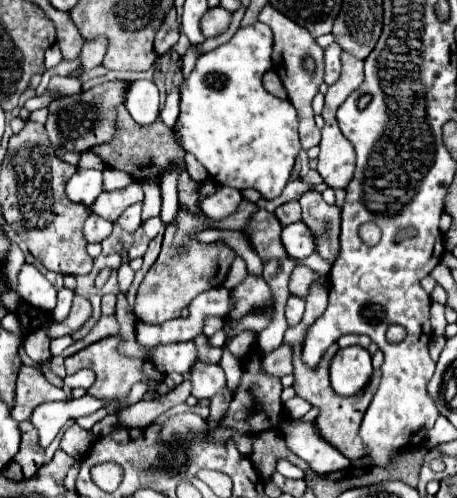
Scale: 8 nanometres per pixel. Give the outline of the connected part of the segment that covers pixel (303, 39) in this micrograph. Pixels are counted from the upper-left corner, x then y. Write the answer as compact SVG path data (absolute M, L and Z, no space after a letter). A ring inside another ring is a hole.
M266 4L262 8L258 20L262 24L268 24L272 28L272 32L274 32L274 52L272 52L274 70L282 78L282 82L284 82L284 86L288 90L288 100L298 110L300 142L302 142L302 148L308 150L308 148L312 148L312 146L316 146L320 142L320 130L318 130L318 126L314 122L314 112L312 112L312 98L318 94L318 86L324 82L324 50L314 42L310 32L306 32L306 28L298 28L298 24L294 24L286 16L282 16L278 10L270 8L270 4ZM306 56L312 56L316 60L316 72L314 74L308 74L302 68L302 60Z

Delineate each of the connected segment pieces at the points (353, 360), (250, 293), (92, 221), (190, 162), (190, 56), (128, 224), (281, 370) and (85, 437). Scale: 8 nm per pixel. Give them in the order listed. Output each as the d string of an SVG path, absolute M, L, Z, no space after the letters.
M360 346L340 348L330 364L330 384L340 396L354 396L372 376L372 362L368 350Z
M248 274L248 278L242 284L238 284L236 288L232 288L230 292L230 316L228 318L242 316L242 312L248 312L250 308L254 308L256 302L262 304L262 300L266 298L272 304L272 294L270 294L268 284L262 278Z
M90 214L86 224L84 224L84 236L88 242L102 242L104 238L108 238L112 232L112 222L98 216L98 214Z
M191 153L185 154L185 162L187 171L191 178L198 184L204 182L209 178L209 174L206 169L196 160L194 155Z
M190 46L190 50L186 52L186 56L182 58L182 76L184 76L184 80L182 80L182 84L186 82L186 78L188 78L188 74L194 70L194 64L196 64L196 58L198 58L198 54L196 54L196 50L194 50L194 46Z
M136 202L132 206L128 206L122 216L118 218L118 224L128 230L128 232L134 232L140 224L142 224L142 218L140 218L140 210L142 210L142 202Z
M282 344L274 352L270 352L262 360L262 372L270 374L270 376L278 376L278 378L292 374L292 350L290 350L290 346Z
M72 424L66 428L64 438L60 442L60 450L64 450L68 456L76 458L82 454L88 454L90 446L94 444L94 434L88 430L82 430L78 424Z

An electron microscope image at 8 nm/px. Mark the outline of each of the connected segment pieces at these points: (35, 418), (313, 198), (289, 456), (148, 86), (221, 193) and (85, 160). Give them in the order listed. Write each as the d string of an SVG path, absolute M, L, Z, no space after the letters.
M86 394L78 400L56 400L56 402L44 402L42 406L38 406L30 416L30 420L38 428L42 448L46 448L56 438L60 428L78 420L80 416L88 416L96 412L105 404L105 400L94 400L90 394Z
M306 190L300 196L302 222L312 230L318 244L318 254L328 262L338 256L338 236L340 236L340 210L324 202L318 190Z
M268 430L268 432L258 434L258 436L254 438L254 452L252 452L250 460L252 460L254 468L256 468L256 472L258 472L264 480L268 480L268 478L274 474L274 470L276 470L276 458L286 458L286 460L290 460L292 464L296 464L298 468L308 470L308 464L302 462L296 454L292 454L292 452L286 448L286 444L284 444L284 440L282 440L282 436L280 436L278 432Z
M134 80L126 92L124 106L132 114L132 118L146 126L158 118L160 92L152 80Z
M220 186L218 192L208 196L206 200L202 200L202 212L208 218L220 222L220 220L228 218L234 210L238 210L240 202L242 202L240 190L234 190L230 186Z
M90 150L90 152L82 152L80 156L80 162L78 162L80 168L96 168L96 170L104 170L104 162Z

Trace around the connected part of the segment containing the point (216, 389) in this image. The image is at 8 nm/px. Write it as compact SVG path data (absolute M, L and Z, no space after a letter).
M198 362L190 372L190 382L192 382L192 396L196 396L198 400L204 398L210 400L226 390L226 376L218 364L208 366Z

